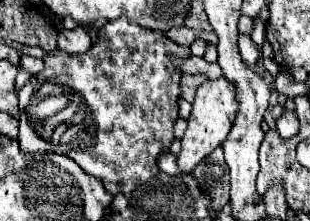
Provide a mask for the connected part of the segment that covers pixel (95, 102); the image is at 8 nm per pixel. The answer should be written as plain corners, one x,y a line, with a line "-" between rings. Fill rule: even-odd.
126,17
122,19
116,19
116,21
110,21
106,23
102,29
100,29
100,35
98,35
98,41
82,55
68,55
68,53
62,53
60,49
48,53
44,57
44,69
36,75
30,77
30,81
18,91
18,99
20,99
20,135
18,135
18,143
20,143
20,151
22,153
58,153
58,155
66,155
70,159
74,159
88,175
92,177
98,177
104,185
104,189
112,195
118,195
118,193
124,193
124,195
130,195
136,187
140,187
142,183
146,183
150,177
154,177
160,169
156,165
156,159
162,151
168,151
170,147
170,141
174,139
174,131
172,131
172,125
174,121
178,119
178,99
182,95
182,89
178,85
182,73
178,71
178,67
172,63
172,57
178,59
178,61
184,61
184,59
190,59
192,53
190,53
190,47
184,47
184,45
178,45
174,43
172,39
168,39
164,33
158,33
158,31
152,31
152,29
142,29
140,25
134,25
132,21
126,21
-
42,121
56,121
56,127
36,127
38,123

